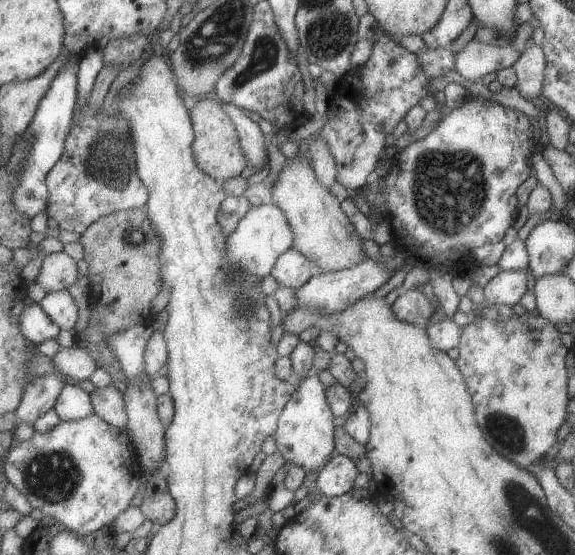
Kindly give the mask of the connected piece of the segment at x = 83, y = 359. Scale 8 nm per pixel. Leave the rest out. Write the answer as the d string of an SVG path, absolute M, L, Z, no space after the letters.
M81 346L60 347L58 353L50 359L62 377L69 375L74 379L88 380L92 371L97 368L94 358Z

